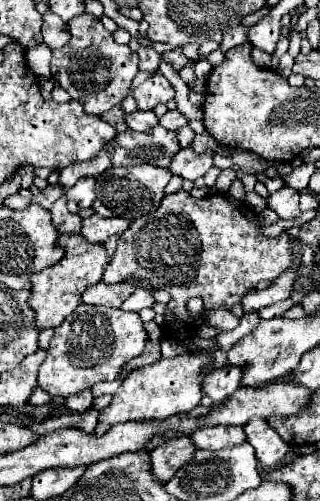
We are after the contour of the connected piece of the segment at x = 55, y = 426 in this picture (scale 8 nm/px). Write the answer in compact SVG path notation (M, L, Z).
M89 408L85 412L53 416L47 422L33 424L31 430L37 432L37 434L45 434L45 432L53 432L53 430L59 430L59 428L81 428L83 432L93 434L95 428L97 428L97 418L99 418L99 410L97 408Z

